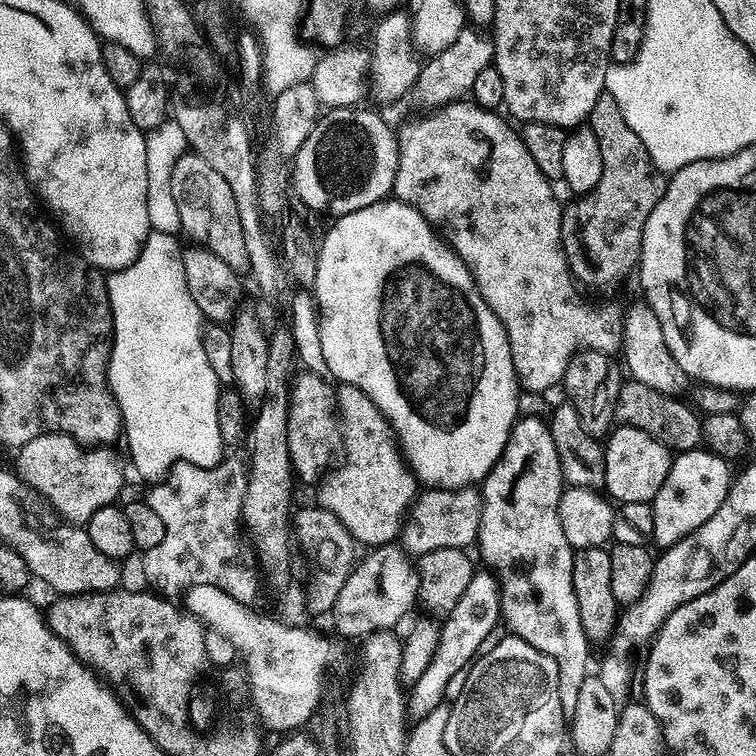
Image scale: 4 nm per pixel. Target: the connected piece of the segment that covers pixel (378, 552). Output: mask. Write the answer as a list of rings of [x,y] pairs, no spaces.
[[[396,542],[373,547],[369,552],[372,553],[365,560],[363,557],[346,578],[330,613],[337,632],[346,638],[360,640],[375,632],[395,629],[395,624],[418,604],[420,579],[413,557]]]

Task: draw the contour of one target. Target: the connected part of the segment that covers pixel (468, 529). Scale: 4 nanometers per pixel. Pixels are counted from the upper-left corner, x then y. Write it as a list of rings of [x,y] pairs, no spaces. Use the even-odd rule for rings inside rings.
[[[475,487],[428,488],[417,497],[406,518],[402,530],[403,547],[417,557],[430,550],[471,549],[480,534],[483,506],[483,495]]]

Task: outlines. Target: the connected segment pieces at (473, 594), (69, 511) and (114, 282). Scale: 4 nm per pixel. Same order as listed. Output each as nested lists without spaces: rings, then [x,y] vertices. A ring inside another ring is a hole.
[[[492,570],[483,571],[473,571],[470,586],[466,586],[466,594],[462,594],[462,598],[458,598],[458,606],[454,606],[454,610],[450,610],[443,617],[440,625],[438,651],[430,661],[430,666],[426,666],[422,678],[418,678],[418,682],[410,685],[410,691],[407,693],[409,717],[425,716],[430,714],[430,710],[445,703],[446,697],[444,695],[447,694],[452,679],[456,675],[459,677],[471,665],[472,661],[481,655],[482,649],[489,643],[488,635],[495,630],[496,623],[498,625],[501,623],[498,576]]]
[[[47,432],[38,438],[30,438],[30,442],[26,442],[19,448],[18,475],[34,489],[37,496],[44,497],[50,508],[52,504],[57,517],[63,518],[69,524],[84,526],[94,514],[94,510],[102,510],[102,506],[107,504],[116,504],[119,501],[120,491],[124,488],[124,472],[120,469],[119,458],[112,451],[113,449],[108,446],[80,444],[67,432]]]
[[[149,232],[138,258],[130,262],[130,266],[119,268],[107,277],[108,302],[112,311],[112,335],[110,337],[110,351],[108,353],[108,389],[112,391],[112,397],[120,408],[120,423],[122,425],[122,436],[128,439],[128,452],[132,455],[132,464],[136,472],[147,482],[159,482],[168,474],[169,468],[179,460],[190,462],[199,468],[212,468],[220,463],[226,452],[226,445],[222,438],[222,430],[218,424],[218,404],[222,386],[210,366],[210,358],[206,356],[204,341],[206,339],[206,321],[204,316],[194,306],[194,298],[190,298],[190,290],[186,290],[186,278],[182,274],[180,262],[181,247],[176,246],[177,237],[170,232]]]

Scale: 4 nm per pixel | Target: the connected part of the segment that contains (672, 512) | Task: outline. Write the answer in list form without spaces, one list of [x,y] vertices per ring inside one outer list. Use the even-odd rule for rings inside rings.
[[[703,447],[673,455],[666,482],[662,482],[662,490],[658,490],[650,502],[654,516],[650,540],[657,544],[657,549],[663,550],[686,538],[686,534],[698,530],[698,526],[702,526],[702,522],[706,522],[706,518],[710,518],[710,514],[722,506],[722,498],[726,498],[734,479],[734,472],[728,468],[731,468],[729,461]]]

